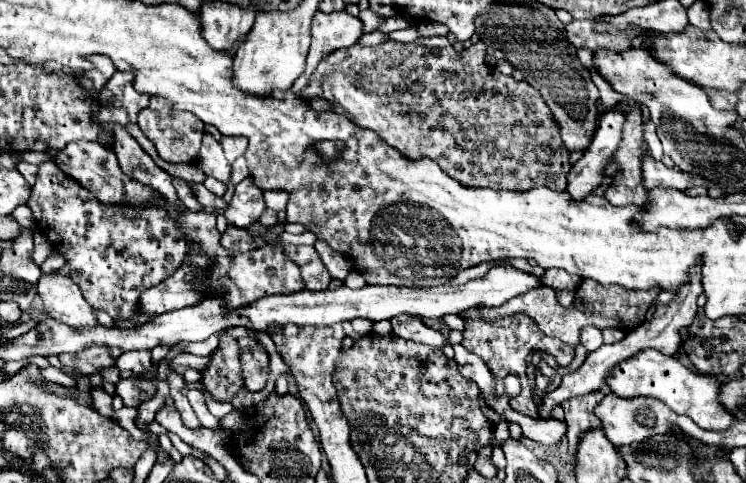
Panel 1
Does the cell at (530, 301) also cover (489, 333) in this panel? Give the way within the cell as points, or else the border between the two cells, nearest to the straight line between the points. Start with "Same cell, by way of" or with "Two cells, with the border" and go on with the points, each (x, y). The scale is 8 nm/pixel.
Two cells, with the border (465, 321), (479, 319), (491, 323), (502, 317), (525, 315), (534, 320), (534, 323), (537, 323), (539, 328), (548, 337), (560, 340), (574, 347)

